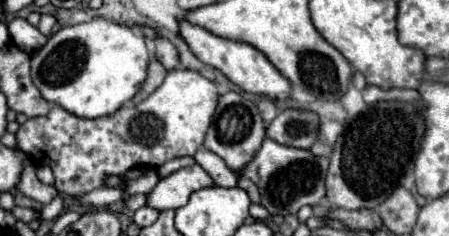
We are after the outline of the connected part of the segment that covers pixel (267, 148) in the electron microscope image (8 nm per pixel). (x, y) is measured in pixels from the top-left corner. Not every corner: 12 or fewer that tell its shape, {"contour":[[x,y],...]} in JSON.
{"contour":[[266,137],[236,175],[268,213],[298,213],[324,193],[326,157]]}

